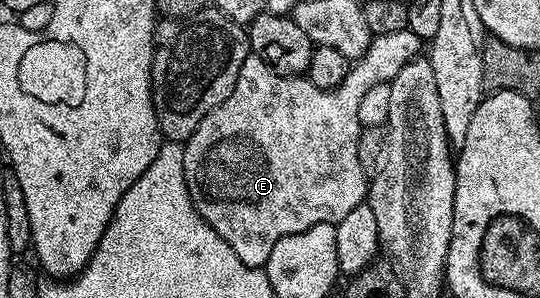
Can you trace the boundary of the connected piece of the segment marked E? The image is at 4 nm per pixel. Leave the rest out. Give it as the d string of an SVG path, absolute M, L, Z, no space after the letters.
M404 30L376 35L372 38L369 49L365 49L362 57L350 64L345 81L341 81L341 85L337 85L328 91L317 89L317 85L313 85L305 77L279 75L273 69L269 69L269 65L265 65L265 61L261 61L261 57L248 53L241 65L241 73L237 73L233 93L229 93L229 97L225 97L225 101L221 101L221 105L217 105L205 116L201 125L197 125L194 133L185 140L183 149L183 168L185 169L185 181L189 189L191 204L197 209L197 213L201 213L201 217L207 224L230 245L233 253L237 253L237 257L241 257L241 261L245 265L266 268L269 253L273 253L273 245L277 245L277 241L281 237L301 233L301 229L309 229L313 225L339 223L341 217L346 217L351 210L357 209L357 205L365 202L369 190L369 177L361 169L361 161L357 157L357 145L359 144L359 132L361 130L357 112L361 110L361 97L365 97L365 93L369 93L369 89L373 89L373 85L390 83L393 77L397 77L397 73L401 73L401 69L405 69L405 65L409 65L414 59L420 58L422 51L419 50L422 47L424 50L424 40L419 39L417 33L412 31Z

